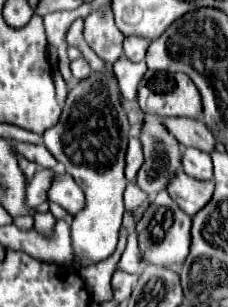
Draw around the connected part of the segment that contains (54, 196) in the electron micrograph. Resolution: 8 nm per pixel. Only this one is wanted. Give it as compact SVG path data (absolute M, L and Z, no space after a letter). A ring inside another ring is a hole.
M56 174L48 188L48 202L60 204L70 214L80 212L84 206L84 192L68 174Z

